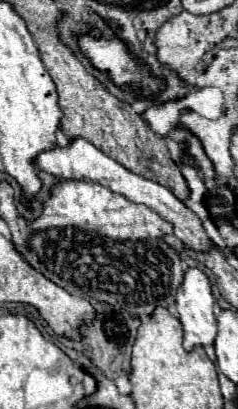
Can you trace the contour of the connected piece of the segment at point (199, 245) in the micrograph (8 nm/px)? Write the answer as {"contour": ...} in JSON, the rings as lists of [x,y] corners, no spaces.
{"contour":[[[75,138],[71,140],[67,146],[55,146],[51,150],[41,152],[39,156],[35,156],[35,166],[43,172],[49,172],[57,178],[67,178],[67,180],[91,180],[97,182],[117,194],[123,194],[127,200],[137,202],[137,204],[145,204],[147,208],[151,208],[153,212],[157,212],[161,218],[169,220],[175,230],[173,234],[185,244],[185,248],[195,250],[195,252],[209,252],[211,248],[217,248],[217,244],[209,238],[207,230],[203,228],[203,222],[199,220],[199,216],[183,202],[179,200],[169,188],[151,182],[143,176],[137,176],[133,172],[129,172],[125,166],[121,166],[119,162],[115,162],[113,158],[109,158],[107,154],[103,154],[99,148],[95,148],[91,142],[83,140],[83,138]]]}

